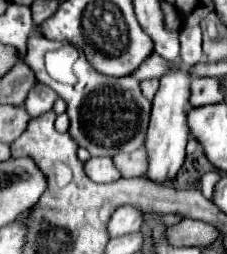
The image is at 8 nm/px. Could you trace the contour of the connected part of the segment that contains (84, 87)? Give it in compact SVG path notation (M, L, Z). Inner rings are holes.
M31 36L27 40L25 62L31 66L39 82L51 86L67 102L67 114L71 118L69 134L75 138L75 142L81 148L89 150L91 156L115 156L117 152L137 150L145 140L149 112L151 112L151 102L145 100L143 94L139 94L139 82L133 76L109 78L109 76L95 72L83 54L79 54L75 68L73 68L75 84L59 82L47 74L43 56L47 50L59 48L61 44L63 44L61 40L49 40L45 36Z

